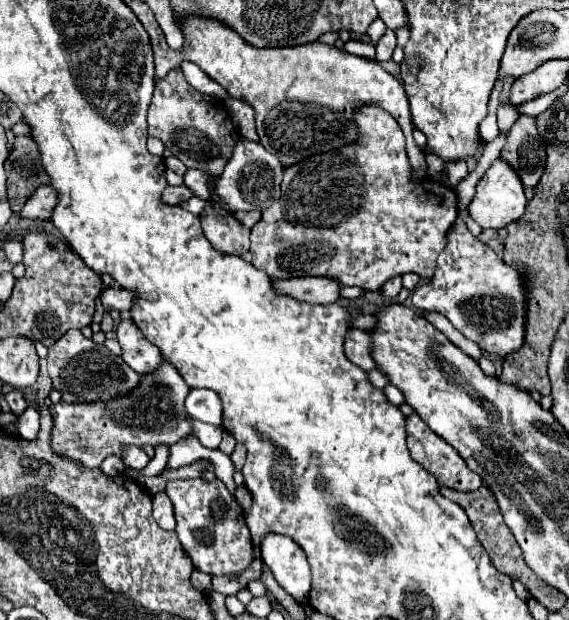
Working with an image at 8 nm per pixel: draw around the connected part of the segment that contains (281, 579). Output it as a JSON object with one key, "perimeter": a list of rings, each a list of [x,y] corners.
{"perimeter":[[[268,533],[260,547],[262,561],[272,571],[276,583],[290,593],[298,603],[310,595],[310,565],[304,551],[288,537]]]}

